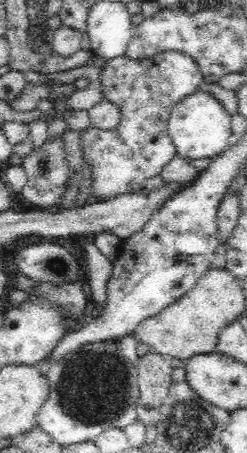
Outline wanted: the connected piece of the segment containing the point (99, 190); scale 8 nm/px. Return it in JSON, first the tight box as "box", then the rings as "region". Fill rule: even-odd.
{"box":[81,52,204,199],"region":[[[175,52],[158,54],[150,59],[135,60],[123,55],[109,60],[103,67],[103,84],[107,95],[105,98],[115,102],[121,111],[120,124],[113,130],[99,130],[91,127],[81,132],[81,145],[85,161],[93,165],[92,192],[95,197],[109,199],[116,195],[137,191],[143,188],[142,182],[158,175],[159,170],[176,155],[176,147],[168,134],[168,120],[175,107],[189,95],[201,91],[204,79],[201,70],[190,58]]]}

